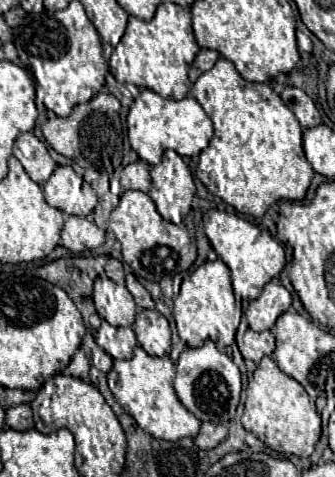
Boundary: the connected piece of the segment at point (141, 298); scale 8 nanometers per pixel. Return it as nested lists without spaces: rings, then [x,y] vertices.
[[[131,273],[127,275],[127,289],[129,289],[129,293],[133,295],[137,307],[141,307],[141,309],[155,309],[155,303],[153,303],[153,299],[151,299],[149,291],[147,291]]]

